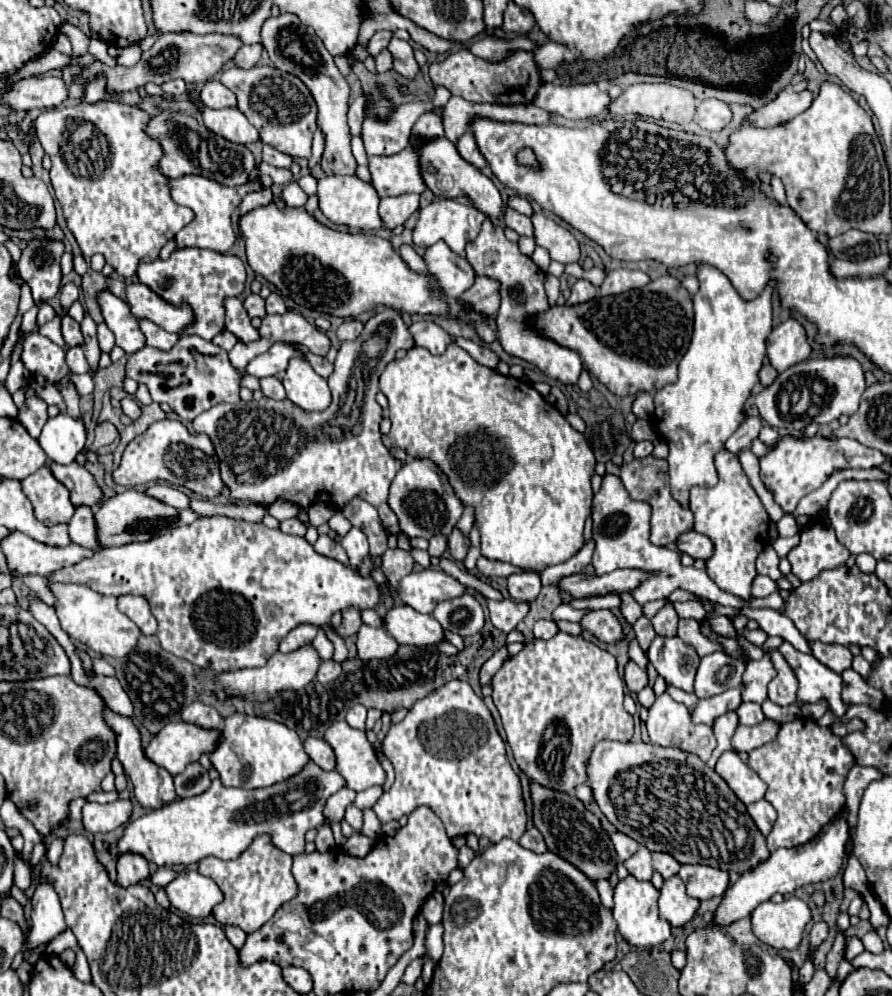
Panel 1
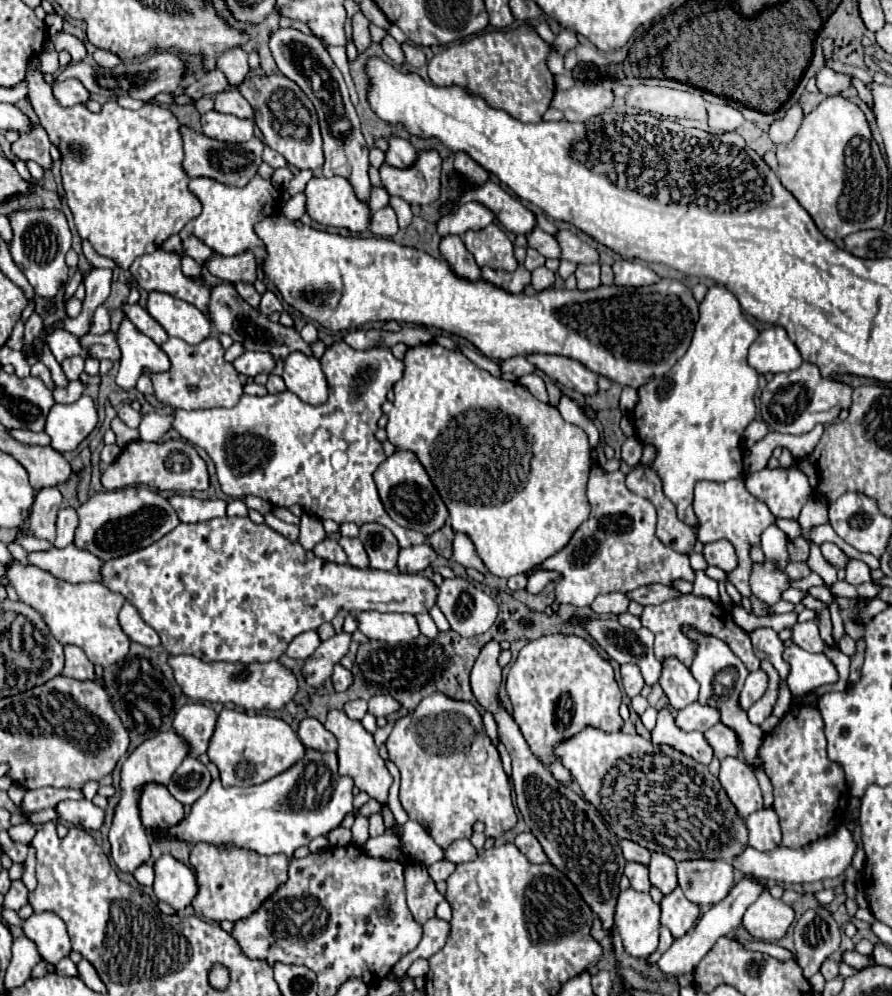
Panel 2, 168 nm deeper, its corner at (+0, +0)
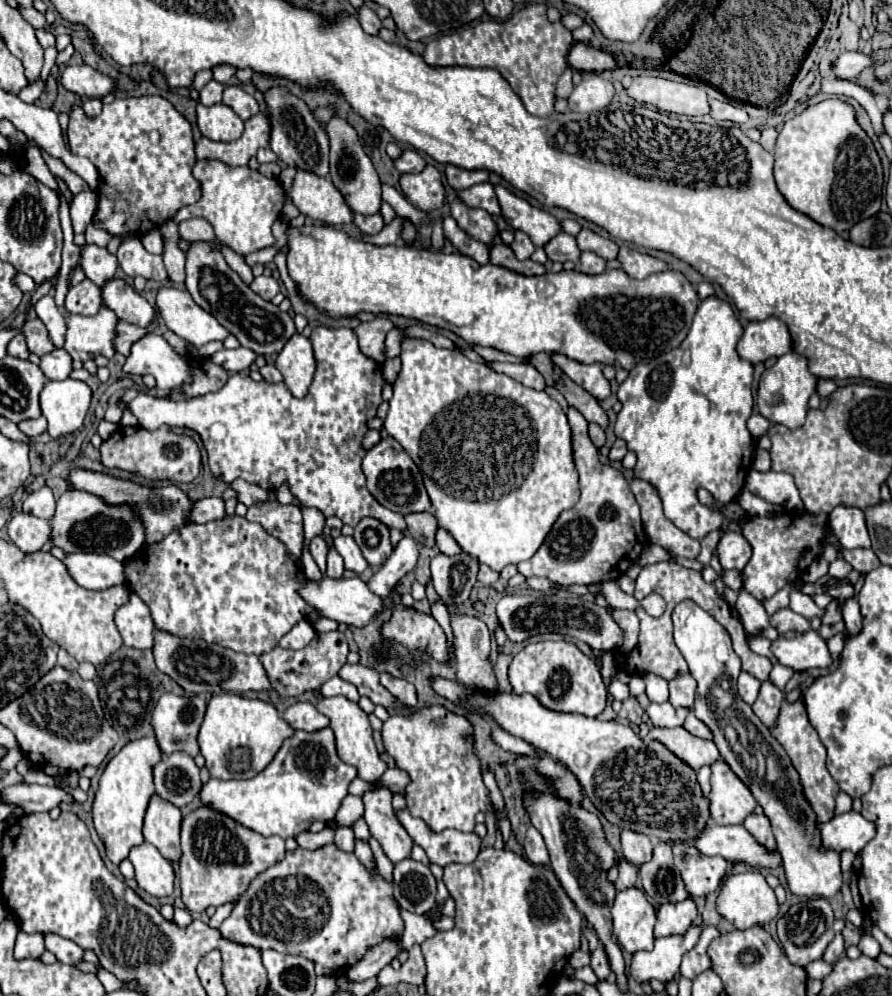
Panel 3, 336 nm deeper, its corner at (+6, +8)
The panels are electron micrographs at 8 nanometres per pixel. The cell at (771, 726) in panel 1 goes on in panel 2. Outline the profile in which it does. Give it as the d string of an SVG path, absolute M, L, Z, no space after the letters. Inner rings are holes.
M715 724L709 730L705 730L703 736L719 760L727 756L739 756L739 740L735 740L735 732L731 732L731 728Z

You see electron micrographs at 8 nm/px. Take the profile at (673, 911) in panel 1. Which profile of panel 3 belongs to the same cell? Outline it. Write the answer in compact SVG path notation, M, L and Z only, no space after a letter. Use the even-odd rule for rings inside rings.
M691 898L683 902L669 902L661 904L657 910L657 924L655 924L655 936L671 936L671 934L685 934L693 920L697 918L697 908Z

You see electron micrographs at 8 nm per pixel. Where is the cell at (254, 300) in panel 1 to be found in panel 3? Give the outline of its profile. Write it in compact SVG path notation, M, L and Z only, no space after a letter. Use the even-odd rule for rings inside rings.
M223 246L223 256L225 256L227 264L231 266L231 270L235 270L235 272L241 276L241 280L249 286L249 284L253 282L253 274L251 274L251 268L245 264L243 256L239 256L237 252L233 252L233 250L227 248L227 246Z

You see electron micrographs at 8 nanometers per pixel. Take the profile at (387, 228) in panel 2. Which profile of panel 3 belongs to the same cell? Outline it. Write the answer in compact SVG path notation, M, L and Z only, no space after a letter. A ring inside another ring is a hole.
M355 214L355 216L353 216L353 222L357 224L357 228L359 228L363 234L377 234L377 232L381 232L381 228L385 226L381 214L377 214L377 216L361 216L361 214Z

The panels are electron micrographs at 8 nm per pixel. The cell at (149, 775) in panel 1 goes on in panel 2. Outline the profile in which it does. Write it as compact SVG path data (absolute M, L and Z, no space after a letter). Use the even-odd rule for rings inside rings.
M147 784L141 792L139 800L141 820L147 832L157 830L157 838L165 838L169 834L169 828L177 826L185 814L183 804L179 804L165 786L159 784Z

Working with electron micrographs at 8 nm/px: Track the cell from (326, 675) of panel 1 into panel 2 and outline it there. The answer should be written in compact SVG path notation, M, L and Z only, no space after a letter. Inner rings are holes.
M337 664L331 680L333 680L333 686L335 686L337 692L345 692L345 690L349 690L349 686L353 684L353 674L351 674L347 668L343 668L341 664Z

